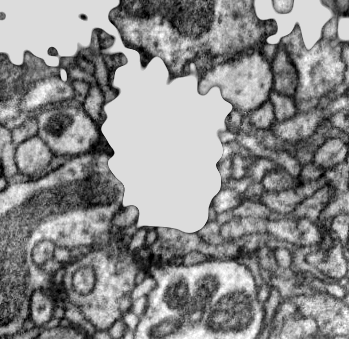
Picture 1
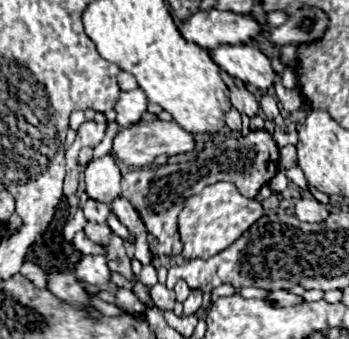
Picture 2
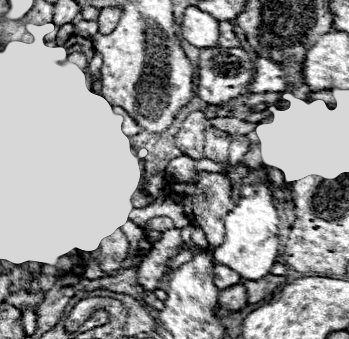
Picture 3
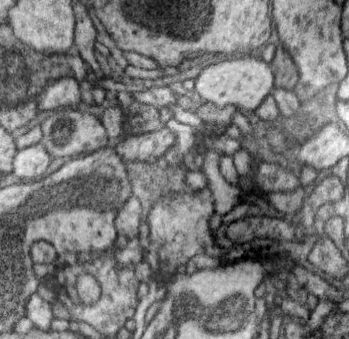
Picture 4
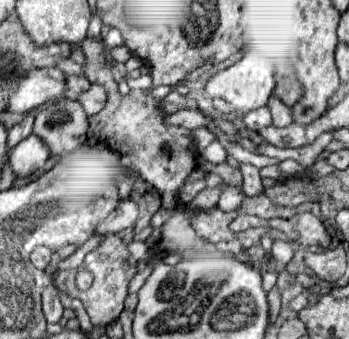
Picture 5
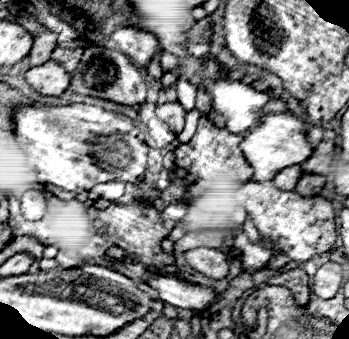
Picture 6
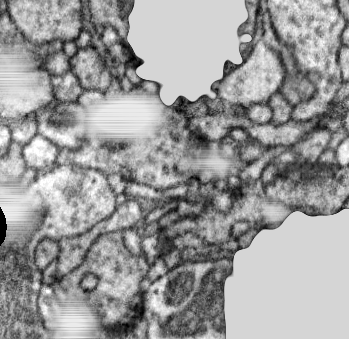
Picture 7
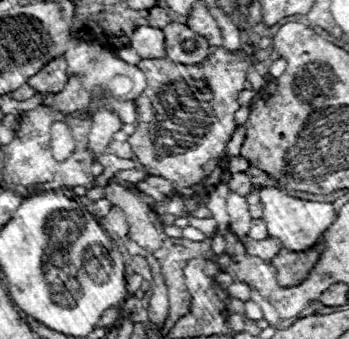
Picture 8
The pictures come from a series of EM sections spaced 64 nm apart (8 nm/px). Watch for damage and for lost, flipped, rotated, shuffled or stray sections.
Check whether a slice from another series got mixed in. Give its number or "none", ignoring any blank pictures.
2

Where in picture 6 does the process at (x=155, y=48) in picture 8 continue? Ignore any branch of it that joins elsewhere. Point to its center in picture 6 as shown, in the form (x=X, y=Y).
(x=50, y=79)

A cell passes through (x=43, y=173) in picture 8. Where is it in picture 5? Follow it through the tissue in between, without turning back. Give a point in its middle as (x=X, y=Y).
(x=112, y=269)

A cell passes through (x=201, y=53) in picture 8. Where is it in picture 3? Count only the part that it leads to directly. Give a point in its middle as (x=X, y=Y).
(x=224, y=70)

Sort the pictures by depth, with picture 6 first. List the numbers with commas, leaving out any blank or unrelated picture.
6, 3, 4, 1, 5, 7, 8

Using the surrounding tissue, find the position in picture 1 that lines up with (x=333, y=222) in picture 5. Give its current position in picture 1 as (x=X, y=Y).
(x=333, y=226)

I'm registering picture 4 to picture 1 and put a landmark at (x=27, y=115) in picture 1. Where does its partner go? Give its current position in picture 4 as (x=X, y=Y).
(x=29, y=122)

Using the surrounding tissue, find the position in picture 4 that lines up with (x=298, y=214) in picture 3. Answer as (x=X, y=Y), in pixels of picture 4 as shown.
(x=199, y=46)

